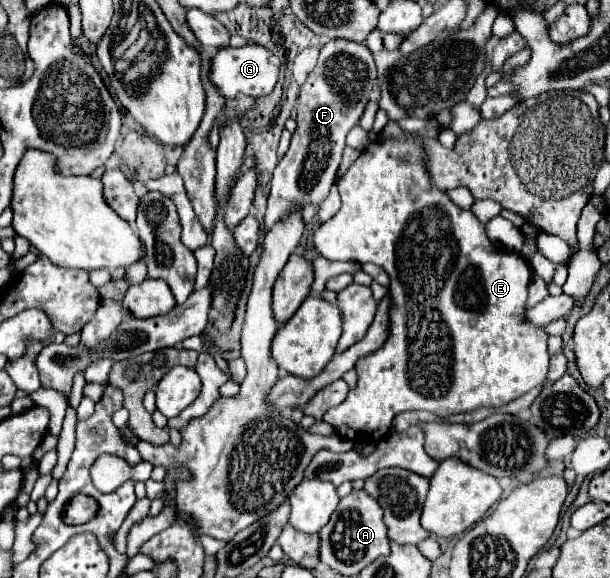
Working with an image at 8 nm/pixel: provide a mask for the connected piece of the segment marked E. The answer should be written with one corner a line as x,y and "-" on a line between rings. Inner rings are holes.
376,140
372,142
360,158
348,168
344,178
338,182
340,198
342,198
342,208
338,210
336,216
326,220
314,234
314,246
316,250
328,258
328,260
352,260
352,262
372,262
380,268
384,268
390,276
390,336
380,346
380,350
358,358
356,362
356,374
358,374
358,384
354,390
348,392
348,398
336,406
330,408
324,414
324,422
328,422
338,436
350,438
354,444
368,444
368,442
380,442
388,432
390,424
396,414
406,412
406,410
430,410
436,416
450,416
450,414
460,414
460,412
472,412
478,408
502,408
508,402
524,396
532,388
540,388
546,384
548,376
548,334
542,328
534,328
532,324
524,322
522,314
526,310
526,300
528,300
528,285
532,278
532,270
526,264
526,260
512,250
506,250
500,246
500,250
488,240
484,232
484,224
476,220
476,216
468,210
458,208
452,204
452,200
446,196
446,192
440,192
430,184
430,178
426,174
426,168
422,164
422,148
416,142
396,142
396,140

